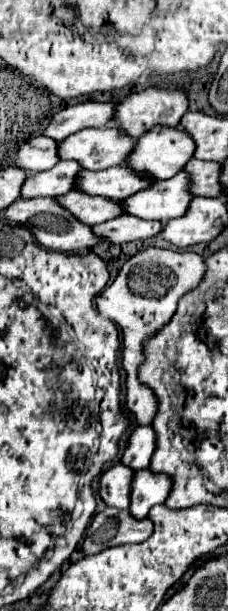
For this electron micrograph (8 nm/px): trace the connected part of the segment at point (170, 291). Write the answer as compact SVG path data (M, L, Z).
M146 248L134 254L118 272L116 280L104 288L104 292L96 298L98 312L112 318L124 336L124 352L122 366L126 370L126 406L134 414L138 424L150 424L156 410L156 394L148 390L138 378L138 366L144 360L144 342L152 338L158 330L164 328L172 320L176 312L178 300L200 286L206 274L206 262L200 254L192 250L166 250L166 248Z

